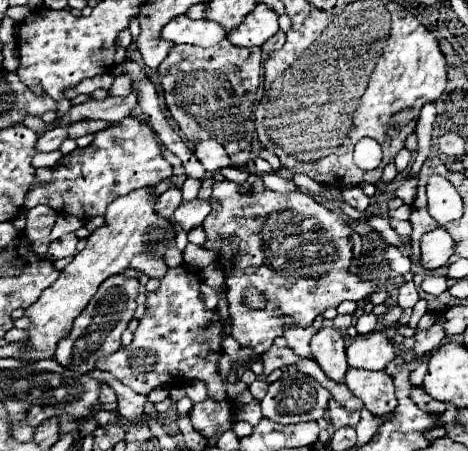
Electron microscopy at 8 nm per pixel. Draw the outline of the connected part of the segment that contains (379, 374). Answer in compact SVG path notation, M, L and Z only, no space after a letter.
M348 369L346 385L358 399L362 399L364 407L378 417L396 409L398 401L394 395L394 383L384 371Z

